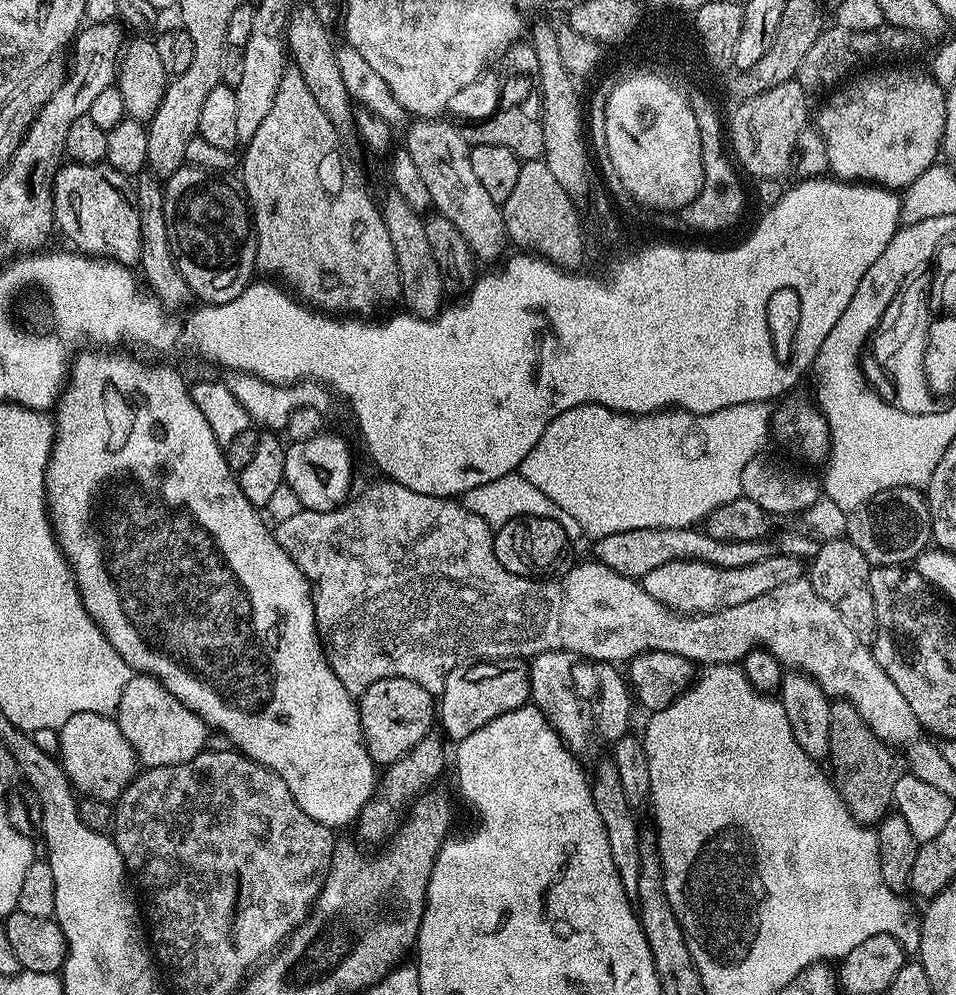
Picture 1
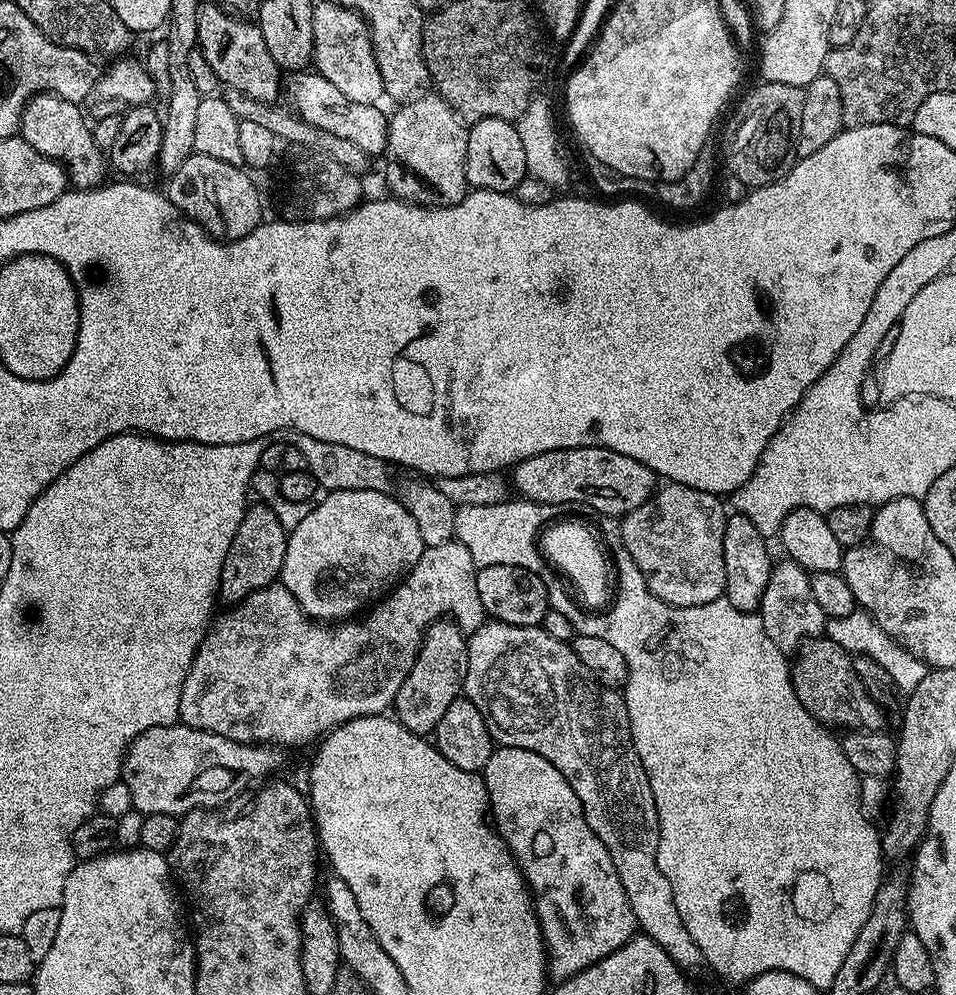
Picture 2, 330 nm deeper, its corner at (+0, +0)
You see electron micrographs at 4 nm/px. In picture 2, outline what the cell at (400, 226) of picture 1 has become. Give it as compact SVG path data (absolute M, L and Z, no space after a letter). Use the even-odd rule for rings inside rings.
M205 3L200 10L196 39L198 49L205 56L206 62L210 62L211 69L224 88L238 90L252 100L275 101L272 99L282 92L282 70L274 58L270 58L270 50L266 50L259 23L237 18L225 11L219 3L216 4Z

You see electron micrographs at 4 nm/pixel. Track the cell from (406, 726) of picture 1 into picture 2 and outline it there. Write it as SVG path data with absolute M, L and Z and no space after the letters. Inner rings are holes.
M451 618L435 620L424 631L424 640L420 644L420 653L406 674L406 682L398 690L394 701L394 716L406 730L427 737L435 733L438 722L450 702L461 699L466 674L468 673L468 642L466 634Z

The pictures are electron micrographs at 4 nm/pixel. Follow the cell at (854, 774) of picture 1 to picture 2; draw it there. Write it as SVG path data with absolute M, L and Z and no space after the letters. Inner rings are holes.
M827 638L806 640L796 649L790 664L794 690L802 706L806 706L809 714L825 726L839 730L883 729L885 709L877 705L867 692L855 673L852 661L853 657L845 648L838 646L838 642Z

